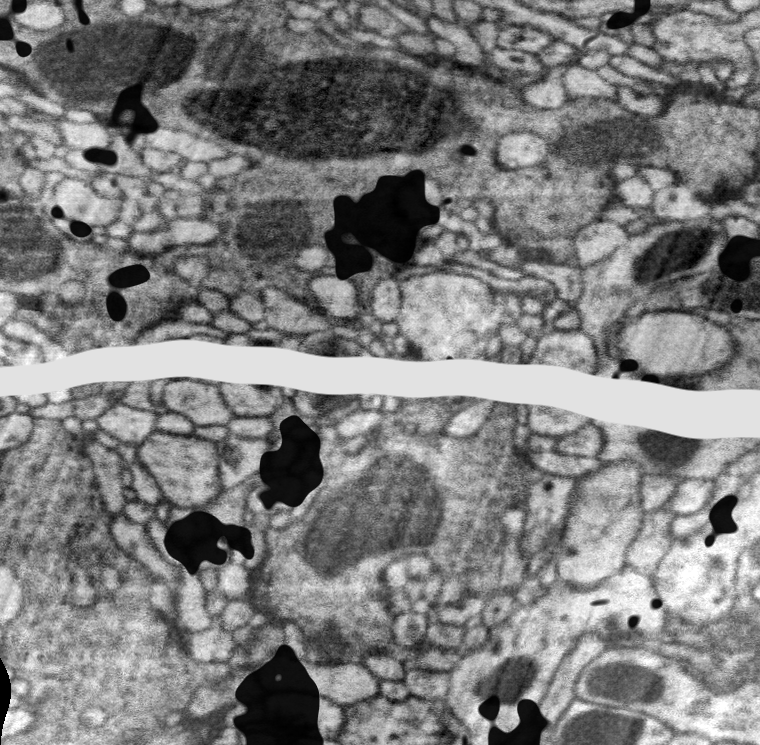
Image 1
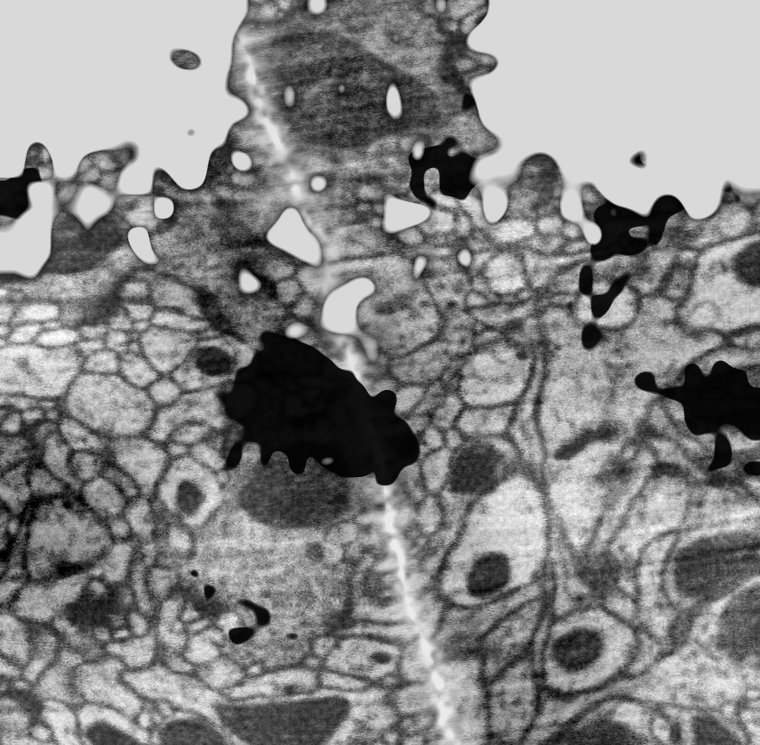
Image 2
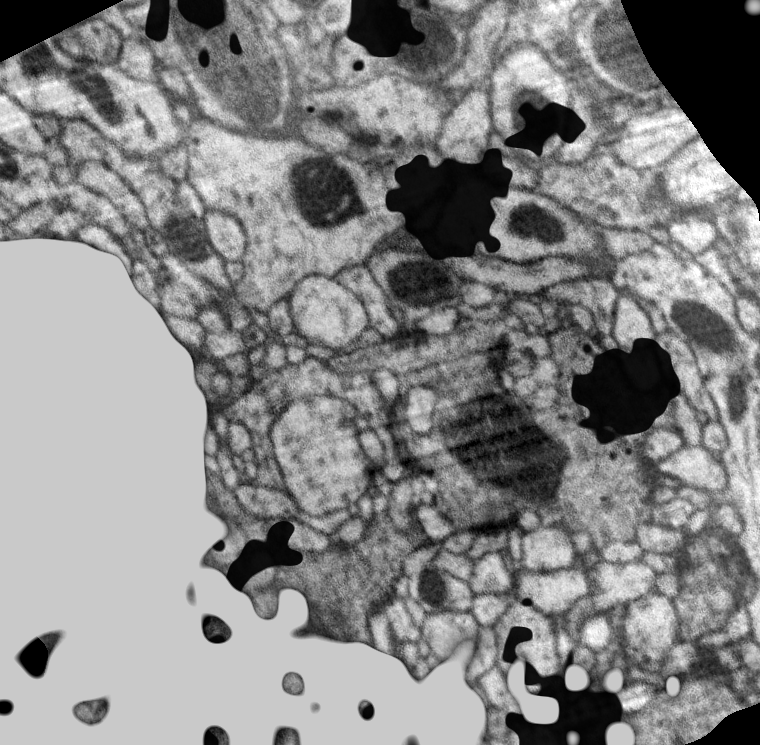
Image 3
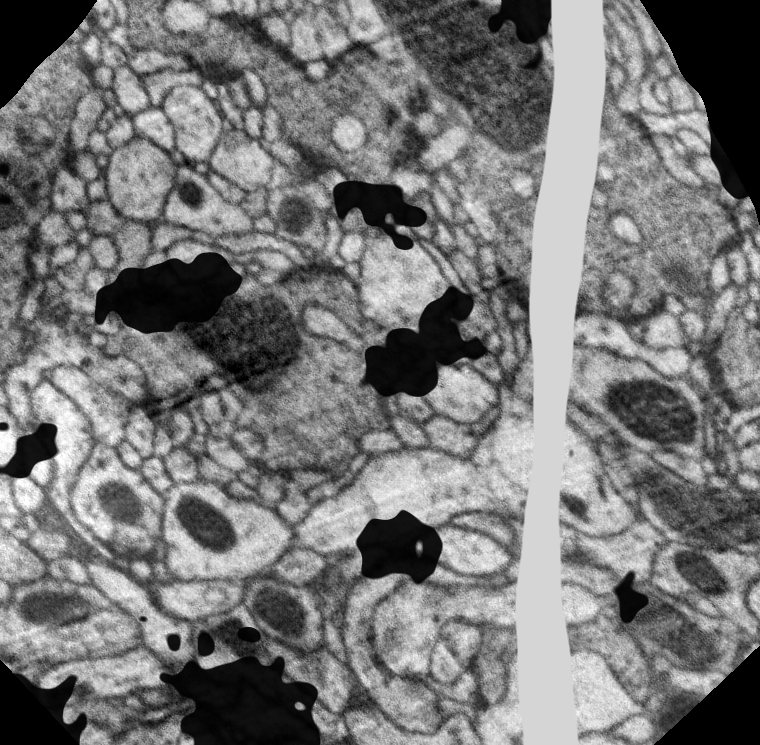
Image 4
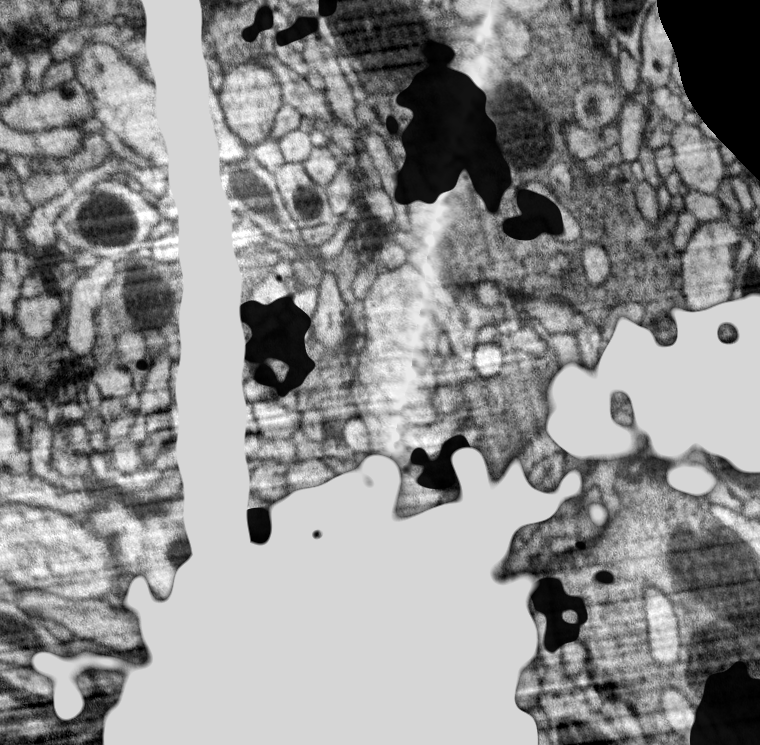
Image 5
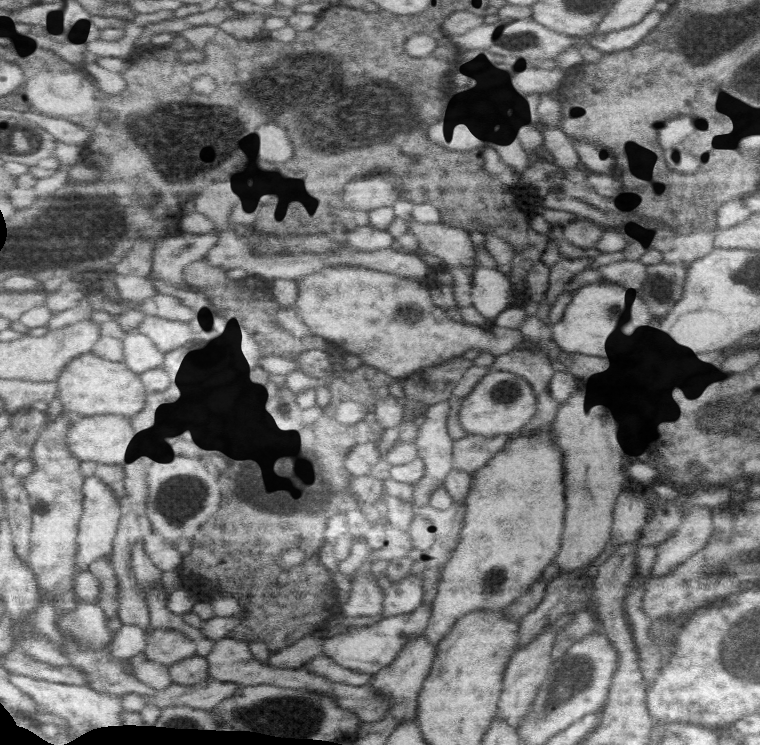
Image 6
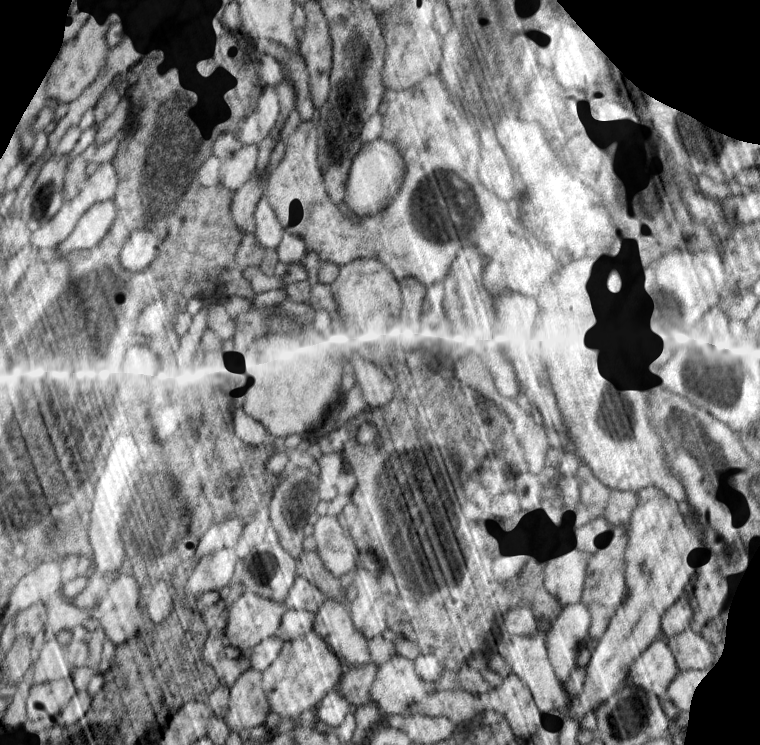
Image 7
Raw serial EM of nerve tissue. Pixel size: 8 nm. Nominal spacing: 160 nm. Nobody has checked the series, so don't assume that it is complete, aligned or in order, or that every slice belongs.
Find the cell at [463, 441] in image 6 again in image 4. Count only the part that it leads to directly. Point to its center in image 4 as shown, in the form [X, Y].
[453, 437]

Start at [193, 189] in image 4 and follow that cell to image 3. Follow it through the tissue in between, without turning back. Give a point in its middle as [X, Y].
[553, 591]

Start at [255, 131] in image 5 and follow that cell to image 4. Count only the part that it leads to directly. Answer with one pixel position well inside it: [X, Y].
[139, 178]

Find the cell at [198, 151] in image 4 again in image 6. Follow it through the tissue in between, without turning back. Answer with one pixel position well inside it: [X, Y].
[167, 336]

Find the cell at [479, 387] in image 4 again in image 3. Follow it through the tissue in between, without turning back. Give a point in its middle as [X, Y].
[321, 309]

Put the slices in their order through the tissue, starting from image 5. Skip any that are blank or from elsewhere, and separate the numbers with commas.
5, 6, 2, 3, 7, 1, 4

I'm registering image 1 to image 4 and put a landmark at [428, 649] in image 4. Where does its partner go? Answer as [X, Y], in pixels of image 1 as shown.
[736, 581]

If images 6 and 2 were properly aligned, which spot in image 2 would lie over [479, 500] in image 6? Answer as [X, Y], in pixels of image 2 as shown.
[475, 489]

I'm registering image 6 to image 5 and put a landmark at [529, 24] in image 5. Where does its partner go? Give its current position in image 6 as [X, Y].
[103, 104]

